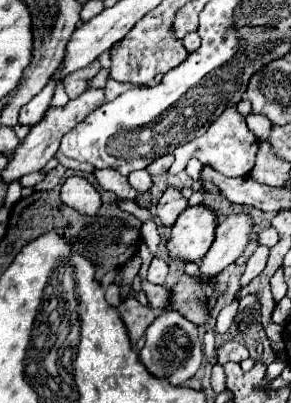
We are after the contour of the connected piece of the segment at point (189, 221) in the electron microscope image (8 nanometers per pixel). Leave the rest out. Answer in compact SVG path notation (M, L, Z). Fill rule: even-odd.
M188 206L172 226L166 242L170 258L198 262L214 242L214 212L206 206Z

